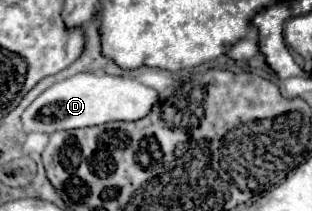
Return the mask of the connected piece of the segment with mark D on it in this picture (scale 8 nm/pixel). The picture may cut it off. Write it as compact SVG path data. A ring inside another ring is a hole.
M76 73L60 83L54 83L40 93L30 107L22 113L22 125L26 133L56 133L76 127L92 127L108 121L136 121L142 119L158 93L130 77L114 77L106 73Z

